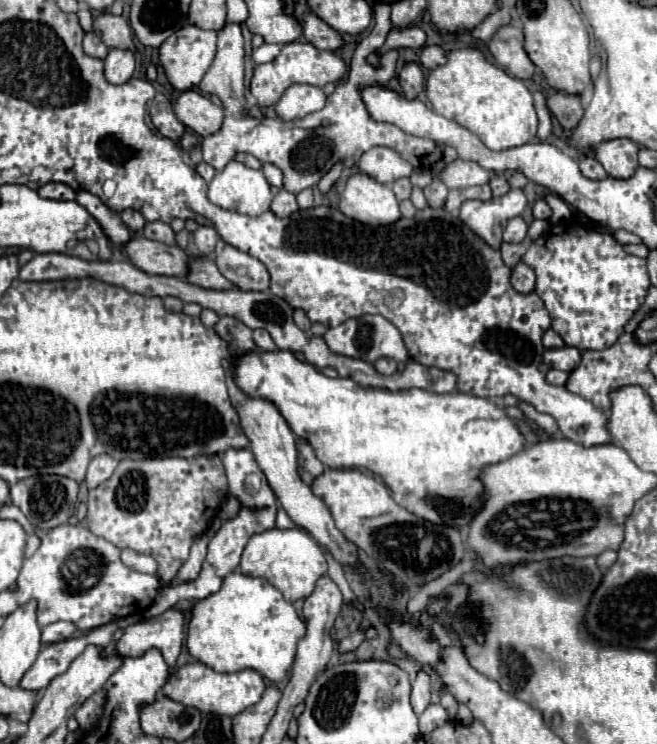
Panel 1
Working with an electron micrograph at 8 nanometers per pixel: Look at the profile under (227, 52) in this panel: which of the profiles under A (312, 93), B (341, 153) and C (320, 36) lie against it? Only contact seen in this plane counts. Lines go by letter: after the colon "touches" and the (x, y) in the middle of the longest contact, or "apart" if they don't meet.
A: apart
B: touches (236, 114)
C: apart

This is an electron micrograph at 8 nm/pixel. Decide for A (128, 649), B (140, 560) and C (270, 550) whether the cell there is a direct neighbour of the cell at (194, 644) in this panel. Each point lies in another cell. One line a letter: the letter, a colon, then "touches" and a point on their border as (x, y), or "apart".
A: touches (184, 630)
B: apart
C: touches (268, 582)

